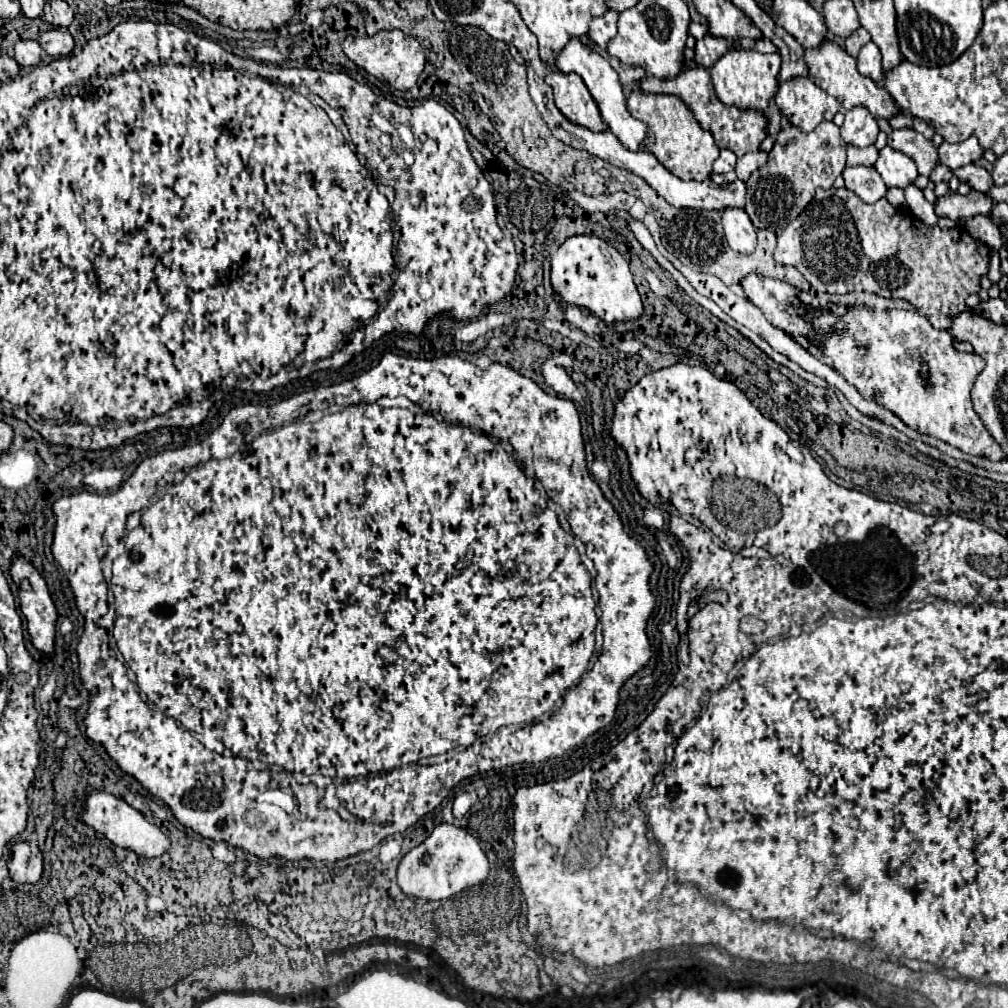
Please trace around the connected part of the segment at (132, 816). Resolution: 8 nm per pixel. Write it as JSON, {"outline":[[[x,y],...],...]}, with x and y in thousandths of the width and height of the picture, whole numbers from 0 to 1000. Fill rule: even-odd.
{"outline":[[[90,786],[86,792],[86,798],[82,800],[80,813],[88,819],[92,819],[96,825],[102,825],[114,839],[128,841],[138,849],[144,851],[156,851],[164,843],[168,843],[168,833],[166,829],[152,817],[148,815],[140,806],[136,806],[132,800],[128,800],[122,792],[114,792],[106,786]]]}

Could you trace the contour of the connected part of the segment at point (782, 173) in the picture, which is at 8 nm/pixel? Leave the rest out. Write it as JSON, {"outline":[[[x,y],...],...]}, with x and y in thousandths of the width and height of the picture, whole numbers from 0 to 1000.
{"outline":[[[826,121],[813,123],[807,131],[799,133],[789,125],[777,125],[771,133],[767,149],[761,155],[761,163],[749,169],[741,183],[741,204],[749,226],[775,228],[787,220],[799,204],[807,198],[813,183],[826,185],[828,177],[834,175],[838,167],[838,141],[832,135],[832,125]]]}

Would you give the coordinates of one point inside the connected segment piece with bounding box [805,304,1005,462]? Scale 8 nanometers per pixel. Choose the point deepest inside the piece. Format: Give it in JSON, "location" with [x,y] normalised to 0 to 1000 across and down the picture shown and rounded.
{"location":[873,349]}

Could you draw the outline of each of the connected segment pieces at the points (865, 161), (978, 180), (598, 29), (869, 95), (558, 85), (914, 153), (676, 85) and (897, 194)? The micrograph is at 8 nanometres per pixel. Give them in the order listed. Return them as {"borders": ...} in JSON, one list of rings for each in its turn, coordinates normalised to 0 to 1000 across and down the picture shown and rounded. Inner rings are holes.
{"borders":[[[[840,145],[840,165],[866,165],[870,155],[872,151],[868,145],[860,145],[860,147]]],[[[959,163],[959,165],[953,165],[953,167],[945,169],[945,175],[949,175],[953,181],[961,183],[969,190],[979,190],[985,185],[983,173],[977,167],[967,165],[967,163]]],[[[602,10],[598,16],[590,16],[590,18],[586,18],[582,36],[584,36],[592,46],[600,48],[602,40],[604,40],[606,36],[610,36],[610,24],[612,24],[612,18],[614,18],[614,12],[606,12],[606,10]]],[[[818,40],[814,48],[799,50],[799,60],[803,65],[803,77],[811,85],[814,85],[820,93],[828,95],[838,105],[838,109],[848,107],[848,105],[858,105],[868,117],[878,117],[878,119],[886,117],[892,111],[884,93],[876,85],[872,87],[864,77],[854,75],[850,69],[850,60],[846,56],[842,56],[836,48],[832,48],[828,42]]],[[[547,69],[541,75],[541,81],[549,87],[551,103],[564,121],[580,125],[586,131],[602,129],[602,123],[598,123],[598,117],[594,115],[594,107],[588,95],[584,93],[582,85],[578,83],[576,75]]],[[[896,127],[896,129],[886,129],[880,137],[880,145],[884,145],[886,149],[892,149],[896,153],[900,153],[912,167],[914,175],[922,175],[926,171],[926,167],[932,161],[930,155],[930,147],[926,145],[924,139],[918,139],[912,131]]],[[[699,67],[678,69],[670,77],[664,77],[664,79],[650,77],[650,75],[640,75],[638,79],[634,79],[634,89],[648,91],[648,93],[668,93],[668,95],[672,95],[688,111],[688,115],[693,121],[693,125],[707,133],[711,145],[729,151],[731,157],[735,157],[741,151],[751,151],[753,143],[761,135],[759,133],[761,117],[757,115],[757,111],[751,111],[751,109],[733,109],[729,105],[719,105],[717,101],[713,101],[711,95],[709,95],[707,83],[705,83],[705,75],[703,75],[703,71]]],[[[882,187],[882,188],[880,188],[880,192],[878,192],[878,196],[882,198],[882,202],[884,202],[886,206],[894,206],[894,204],[898,202],[896,188],[894,188],[894,187]]]]}

